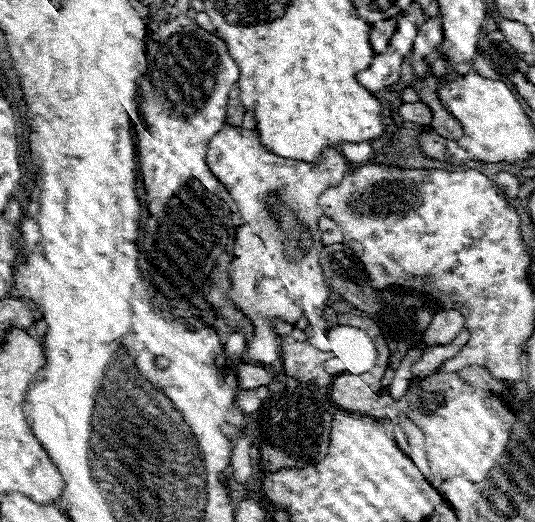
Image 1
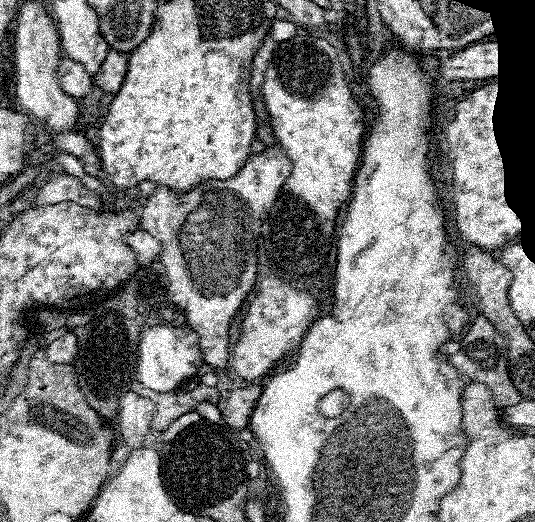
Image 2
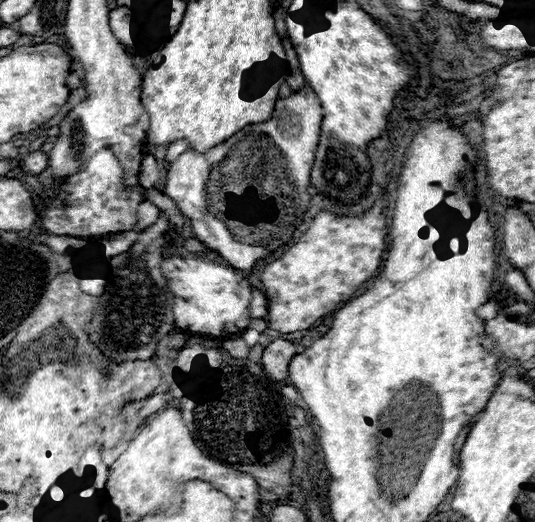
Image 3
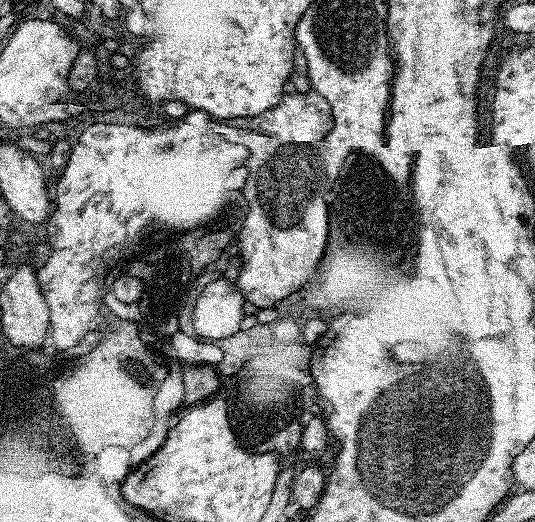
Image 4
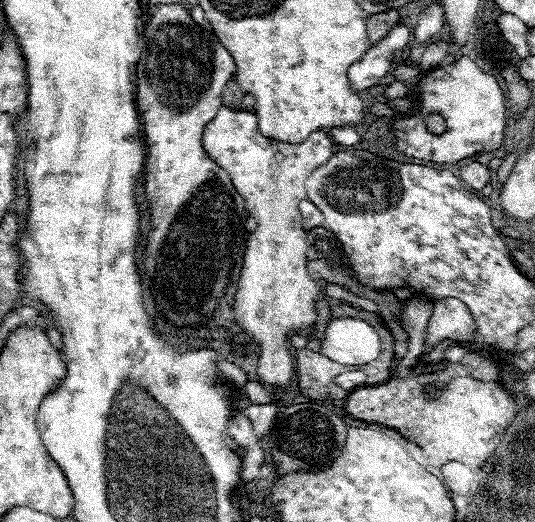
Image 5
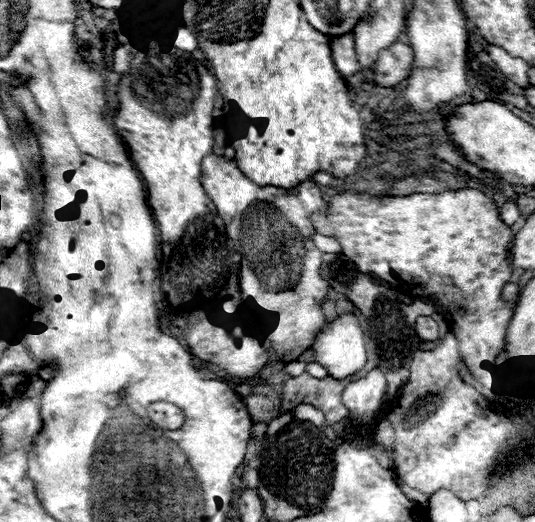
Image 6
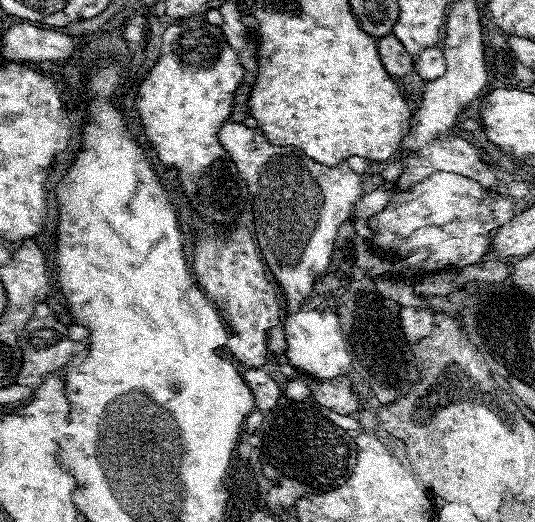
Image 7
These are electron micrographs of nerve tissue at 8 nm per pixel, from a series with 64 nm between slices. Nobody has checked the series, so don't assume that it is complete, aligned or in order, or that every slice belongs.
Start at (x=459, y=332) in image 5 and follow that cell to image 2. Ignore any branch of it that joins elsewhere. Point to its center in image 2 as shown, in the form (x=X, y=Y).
(x=64, y=350)

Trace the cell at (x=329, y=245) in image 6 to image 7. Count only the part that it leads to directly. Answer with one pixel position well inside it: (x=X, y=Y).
(x=369, y=204)

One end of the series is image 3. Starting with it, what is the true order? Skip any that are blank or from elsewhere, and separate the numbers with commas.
3, 7, 2, 6, 4, 1, 5

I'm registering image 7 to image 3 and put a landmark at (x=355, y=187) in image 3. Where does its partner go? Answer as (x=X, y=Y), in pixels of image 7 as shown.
(x=212, y=195)

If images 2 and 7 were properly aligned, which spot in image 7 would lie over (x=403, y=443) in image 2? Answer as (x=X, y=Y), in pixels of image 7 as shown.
(x=104, y=423)

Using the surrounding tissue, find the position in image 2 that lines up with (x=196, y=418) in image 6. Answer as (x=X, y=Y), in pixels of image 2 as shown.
(x=306, y=408)

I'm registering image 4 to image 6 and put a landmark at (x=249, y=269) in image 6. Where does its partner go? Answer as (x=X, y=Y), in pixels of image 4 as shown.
(x=318, y=206)

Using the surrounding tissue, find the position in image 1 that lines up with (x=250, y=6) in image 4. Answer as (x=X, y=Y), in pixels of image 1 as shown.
(x=282, y=41)

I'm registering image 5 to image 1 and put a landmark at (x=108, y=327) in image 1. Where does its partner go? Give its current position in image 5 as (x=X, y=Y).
(x=116, y=338)

